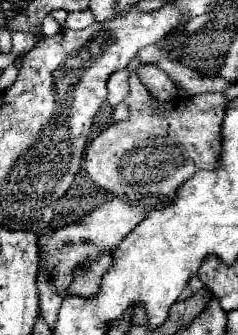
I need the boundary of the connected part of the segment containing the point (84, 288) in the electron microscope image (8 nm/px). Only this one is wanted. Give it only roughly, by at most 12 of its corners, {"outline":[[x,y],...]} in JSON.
{"outline":[[103,254],[89,268],[77,270],[71,296],[91,296],[101,284],[109,256]]}

